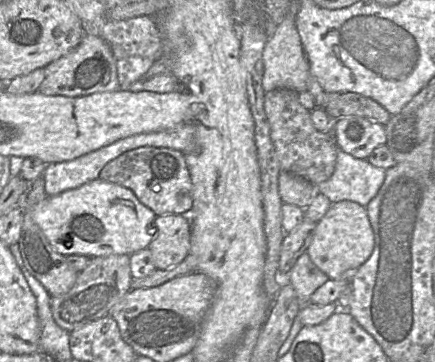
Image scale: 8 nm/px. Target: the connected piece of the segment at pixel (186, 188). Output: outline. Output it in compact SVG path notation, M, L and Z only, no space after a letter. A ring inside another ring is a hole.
M144 146L127 151L108 162L100 172L101 180L130 189L156 216L188 216L193 204L193 186L184 153L170 148Z

